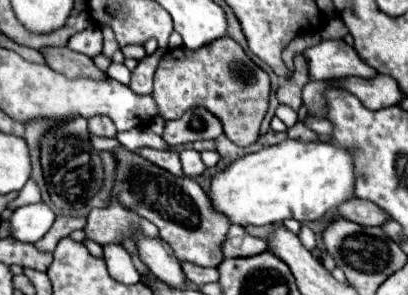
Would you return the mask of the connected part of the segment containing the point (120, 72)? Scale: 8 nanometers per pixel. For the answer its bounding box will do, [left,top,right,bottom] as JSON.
[106,64,130,84]

